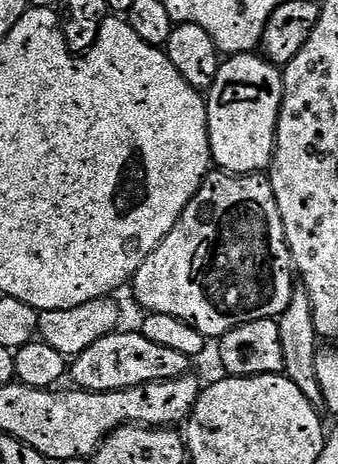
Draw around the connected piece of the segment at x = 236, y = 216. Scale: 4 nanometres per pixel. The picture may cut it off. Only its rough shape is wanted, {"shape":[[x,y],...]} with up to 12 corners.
{"shape":[[211,171],[132,281],[207,338],[288,310],[269,179]]}

